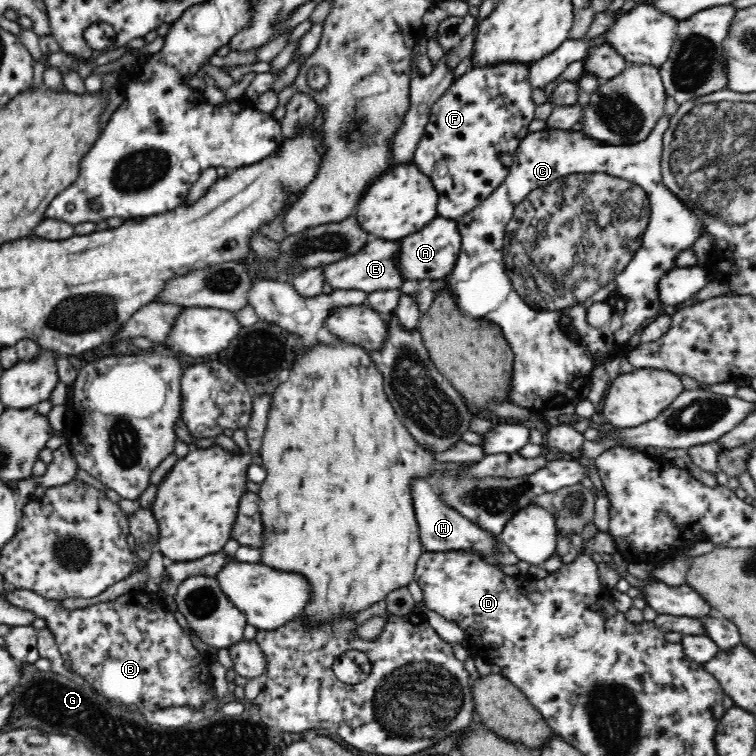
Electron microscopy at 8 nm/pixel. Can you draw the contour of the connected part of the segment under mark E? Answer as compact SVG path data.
M372 238L360 252L352 256L344 256L338 262L324 264L324 283L328 283L333 289L361 290L365 293L376 290L398 289L405 281L398 269L398 250L400 243L393 240Z

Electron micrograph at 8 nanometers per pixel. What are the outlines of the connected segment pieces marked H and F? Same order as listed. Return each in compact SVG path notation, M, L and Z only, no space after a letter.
M415 479L410 482L410 493L412 493L412 505L419 526L419 535L422 547L426 551L447 550L476 550L484 560L494 562L492 559L495 545L500 541L490 531L480 529L478 524L462 516L456 509L449 507L443 502L441 495L434 492L434 488L425 479Z
M510 61L502 62L502 64L490 64L490 66L486 66L486 68L472 68L469 72L462 74L458 80L448 87L448 90L446 90L432 106L430 118L425 127L424 137L420 140L416 150L414 150L412 160L422 173L432 179L432 185L434 185L434 189L438 191L438 217L456 221L468 215L474 208L482 204L507 177L510 167L512 166L512 158L515 156L515 150L519 148L520 142L529 134L530 122L532 122L534 118L537 118L535 115L537 105L532 100L533 87L530 85L529 77L530 66L526 64L515 64Z

